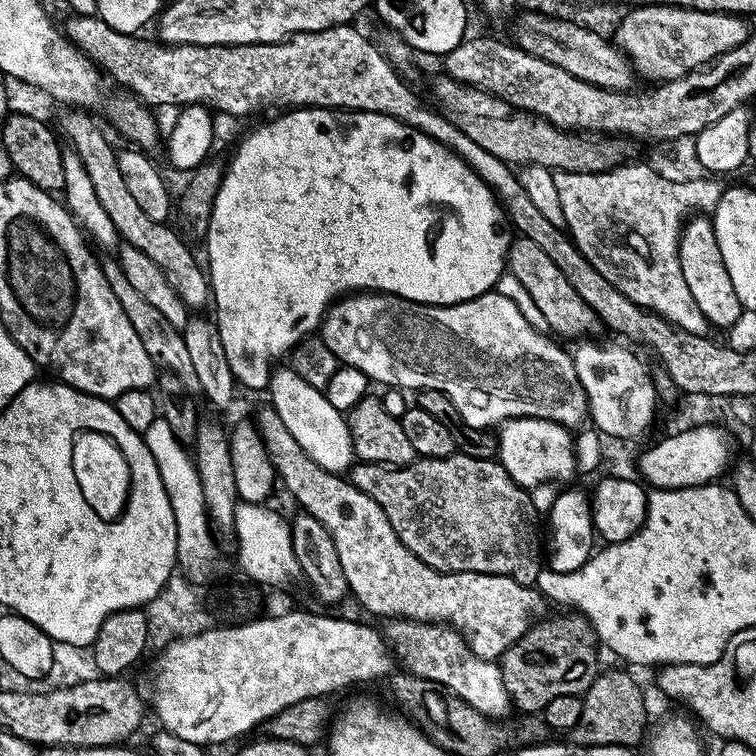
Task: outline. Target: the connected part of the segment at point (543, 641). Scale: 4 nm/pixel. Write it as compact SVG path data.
M576 610L563 614L565 616L549 615L541 619L500 655L498 663L508 699L524 712L543 713L546 702L559 698L561 694L583 697L588 687L596 681L597 645L591 631L583 632L580 629L589 627L588 619Z

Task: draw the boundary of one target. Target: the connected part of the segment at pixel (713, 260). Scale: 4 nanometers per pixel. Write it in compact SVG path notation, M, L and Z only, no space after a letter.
M696 214L680 229L680 265L682 266L682 278L686 278L686 286L698 310L708 319L713 329L727 330L738 322L738 318L744 313L742 302L738 302L738 293L734 291L734 282L730 282L730 273L726 271L726 262L722 262L722 250L718 250L718 238L714 234L714 226L711 219L704 214Z

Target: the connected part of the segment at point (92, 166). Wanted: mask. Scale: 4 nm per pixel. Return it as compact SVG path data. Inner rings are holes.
M64 110L60 116L60 128L58 124L58 132L61 137L70 145L70 148L78 154L78 158L82 160L82 165L90 174L91 183L94 186L98 199L102 202L102 207L110 216L110 219L116 227L119 239L123 243L128 244L132 248L142 250L142 254L146 254L146 258L150 258L162 270L162 274L166 274L166 278L170 282L170 286L174 286L174 294L178 294L178 298L182 298L182 302L190 310L204 310L210 304L210 285L208 282L208 273L196 261L196 256L191 252L189 241L185 240L179 231L176 232L171 228L171 223L154 222L154 218L149 218L142 206L138 206L138 202L130 194L130 189L126 186L126 178L122 178L122 170L118 170L118 158L116 157L117 149L112 148L110 141L104 137L104 132L91 120L89 113L84 110Z

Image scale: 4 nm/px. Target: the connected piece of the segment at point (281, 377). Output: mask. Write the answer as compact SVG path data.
M291 366L277 367L273 371L271 392L270 407L276 411L278 418L282 418L286 430L294 434L294 442L302 446L304 453L328 472L347 473L354 463L354 451L345 413L334 410L327 395L321 389L310 386L310 382L302 382Z

